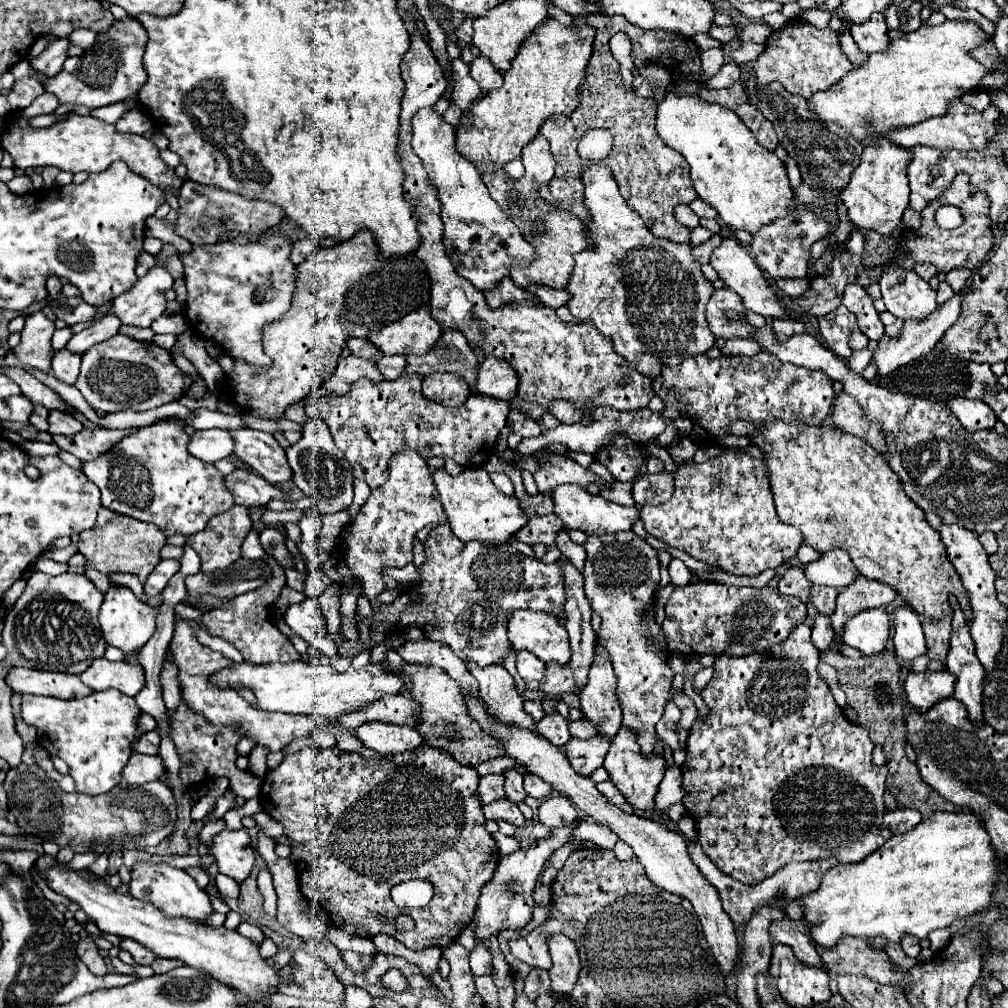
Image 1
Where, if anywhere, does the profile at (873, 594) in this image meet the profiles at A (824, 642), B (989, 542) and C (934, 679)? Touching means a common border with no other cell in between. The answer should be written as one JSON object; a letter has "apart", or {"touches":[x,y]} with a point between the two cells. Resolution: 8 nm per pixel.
{"A":{"touches":[832,627]},"B":"apart","C":"apart"}

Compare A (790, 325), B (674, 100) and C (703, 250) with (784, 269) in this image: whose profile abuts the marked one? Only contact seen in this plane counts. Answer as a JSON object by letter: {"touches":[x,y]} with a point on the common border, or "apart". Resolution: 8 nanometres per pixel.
{"A":"apart","B":{"touches":[779,217]},"C":"apart"}

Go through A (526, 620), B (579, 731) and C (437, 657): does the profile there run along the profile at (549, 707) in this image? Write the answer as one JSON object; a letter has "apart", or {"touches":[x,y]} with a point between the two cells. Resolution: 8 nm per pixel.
{"A":{"touches":[557,662]},"B":"apart","C":"apart"}

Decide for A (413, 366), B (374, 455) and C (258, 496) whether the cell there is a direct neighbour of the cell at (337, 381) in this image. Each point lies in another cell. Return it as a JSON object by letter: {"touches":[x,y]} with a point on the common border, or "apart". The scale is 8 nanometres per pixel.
{"A":"apart","B":{"touches":[350,387]},"C":"apart"}

